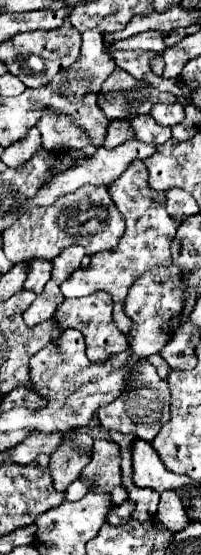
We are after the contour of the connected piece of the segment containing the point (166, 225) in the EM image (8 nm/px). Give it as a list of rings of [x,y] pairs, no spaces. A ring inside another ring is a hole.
[[[136,160],[132,168],[126,168],[126,172],[116,178],[116,182],[108,184],[108,194],[114,200],[116,208],[120,210],[126,230],[120,242],[112,250],[104,250],[100,254],[90,256],[90,266],[84,270],[76,270],[60,288],[64,298],[80,298],[90,296],[98,290],[104,290],[112,296],[114,302],[114,322],[120,332],[128,332],[132,322],[124,314],[124,298],[130,290],[130,286],[150,268],[154,266],[168,266],[172,262],[170,258],[170,244],[176,236],[178,222],[174,222],[164,206],[164,194],[157,192],[148,185],[148,168],[142,160]]]

